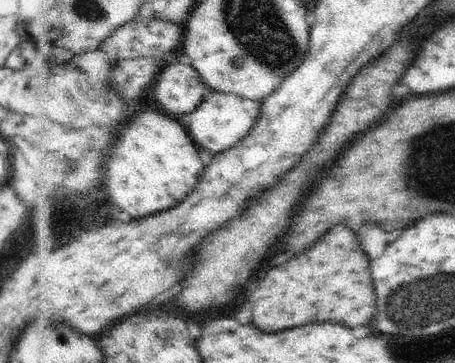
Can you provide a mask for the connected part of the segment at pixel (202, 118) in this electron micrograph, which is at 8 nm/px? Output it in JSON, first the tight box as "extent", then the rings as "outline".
{"extent":[186,92,264,155],"outline":[[[216,92],[195,113],[186,117],[190,119],[190,134],[194,141],[206,149],[210,149],[214,155],[224,153],[238,145],[244,137],[252,133],[252,129],[258,125],[262,117],[262,105],[264,101],[252,101],[252,99],[237,95]]]}

